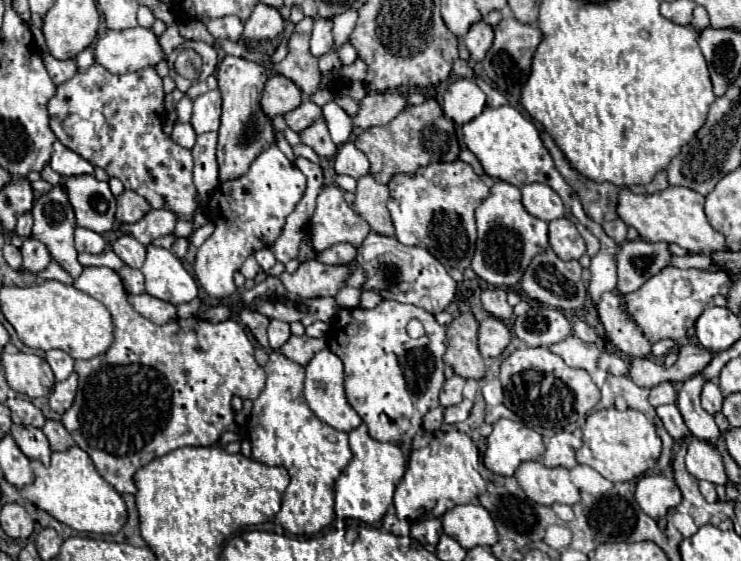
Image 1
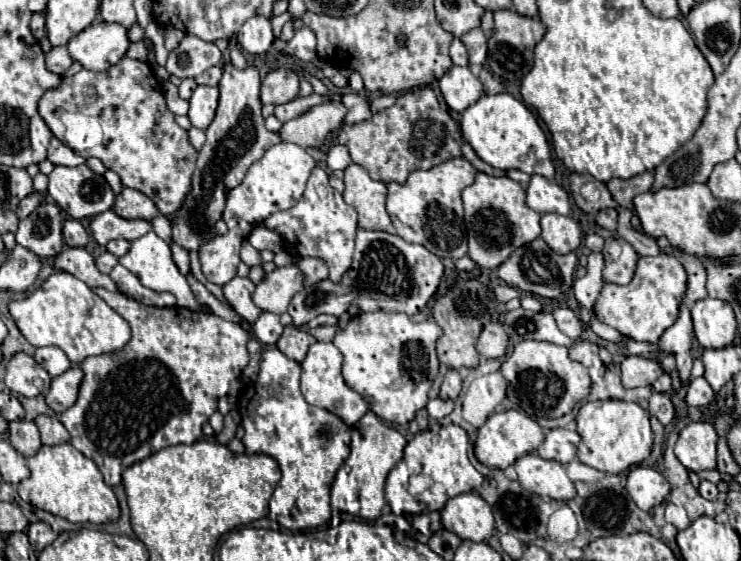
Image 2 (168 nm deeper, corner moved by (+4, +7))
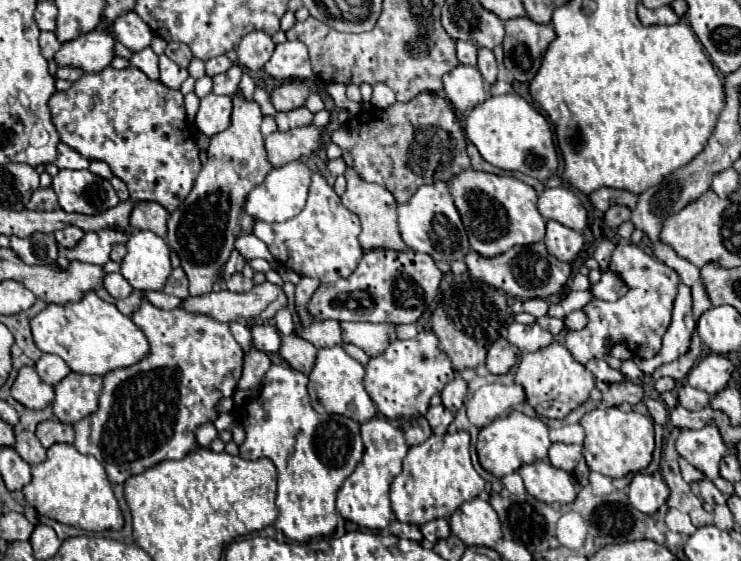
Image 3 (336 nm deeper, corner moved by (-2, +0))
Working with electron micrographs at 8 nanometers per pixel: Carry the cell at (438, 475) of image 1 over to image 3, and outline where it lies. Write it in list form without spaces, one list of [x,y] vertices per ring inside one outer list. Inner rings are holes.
[[[454,432],[430,436],[424,444],[412,446],[404,458],[404,470],[390,486],[390,502],[400,522],[422,526],[434,518],[448,518],[460,504],[476,498],[484,490],[484,480],[470,462],[470,434]]]

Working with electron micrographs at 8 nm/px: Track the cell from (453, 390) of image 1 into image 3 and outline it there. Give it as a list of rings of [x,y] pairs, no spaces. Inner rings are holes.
[[[456,376],[450,384],[446,384],[446,388],[442,390],[442,404],[450,410],[450,412],[458,412],[464,406],[464,398],[466,398],[466,382]]]

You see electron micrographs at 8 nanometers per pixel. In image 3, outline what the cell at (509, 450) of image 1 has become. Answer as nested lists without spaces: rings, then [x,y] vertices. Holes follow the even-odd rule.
[[[510,412],[506,416],[496,418],[492,424],[488,424],[480,430],[476,450],[478,450],[482,468],[488,470],[490,474],[494,474],[496,478],[502,478],[506,474],[516,472],[524,464],[532,464],[536,460],[546,458],[550,444],[552,442],[548,438],[548,426],[542,420],[530,418],[522,412]]]

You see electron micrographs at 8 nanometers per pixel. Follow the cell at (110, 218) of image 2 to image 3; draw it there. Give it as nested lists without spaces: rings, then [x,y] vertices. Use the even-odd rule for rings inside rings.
[[[102,228],[100,232],[88,232],[84,238],[76,244],[72,250],[64,250],[68,260],[80,260],[88,264],[98,264],[104,266],[108,262],[110,250],[114,244],[126,244],[130,230],[116,230],[116,228]]]

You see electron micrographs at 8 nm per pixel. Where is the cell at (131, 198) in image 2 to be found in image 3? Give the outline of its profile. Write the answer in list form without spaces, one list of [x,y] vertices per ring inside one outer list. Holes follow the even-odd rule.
[[[136,202],[130,214],[130,226],[134,230],[150,230],[160,238],[166,238],[168,212],[156,202]]]

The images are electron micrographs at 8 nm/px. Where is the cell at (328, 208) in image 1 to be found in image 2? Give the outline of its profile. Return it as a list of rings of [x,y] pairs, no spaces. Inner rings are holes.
[[[314,167],[302,199],[288,211],[272,213],[262,223],[262,227],[276,231],[282,237],[286,249],[288,251],[292,249],[296,257],[318,257],[318,259],[322,259],[328,265],[330,279],[340,281],[352,263],[356,229],[358,229],[356,219],[358,219],[358,215],[354,213],[354,209],[350,205],[346,205],[342,195],[328,183],[326,171],[320,167]]]

